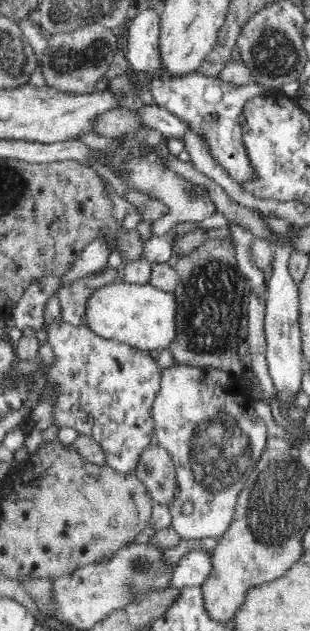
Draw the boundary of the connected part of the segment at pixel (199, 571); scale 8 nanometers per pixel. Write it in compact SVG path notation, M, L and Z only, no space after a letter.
M201 548L184 554L175 566L171 588L200 587L212 570L211 555Z

